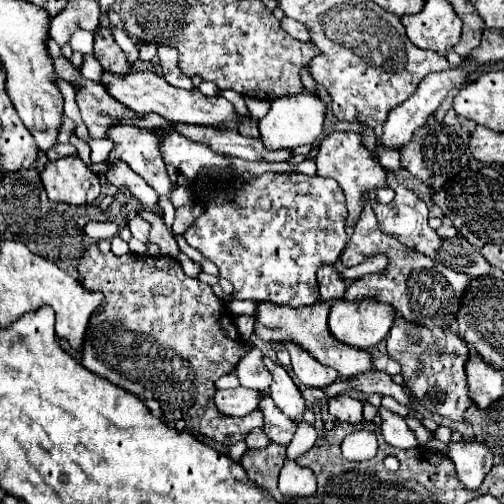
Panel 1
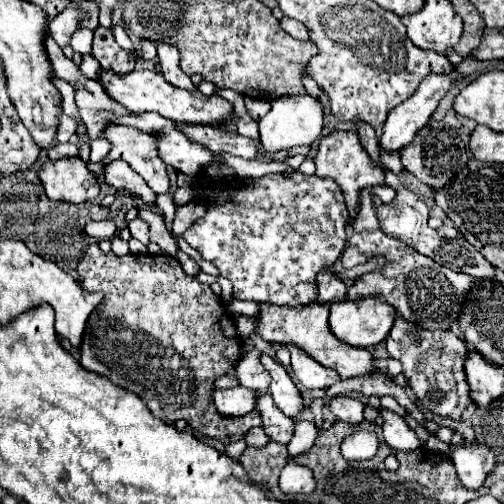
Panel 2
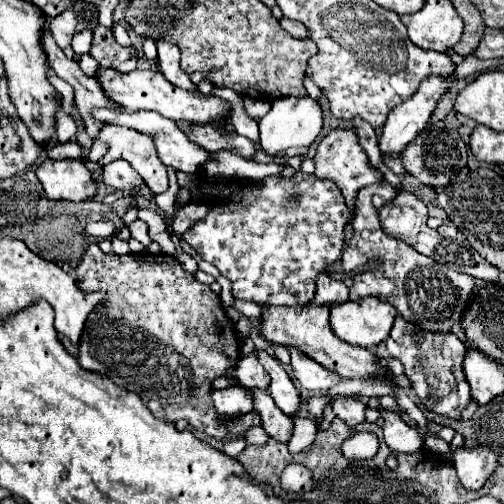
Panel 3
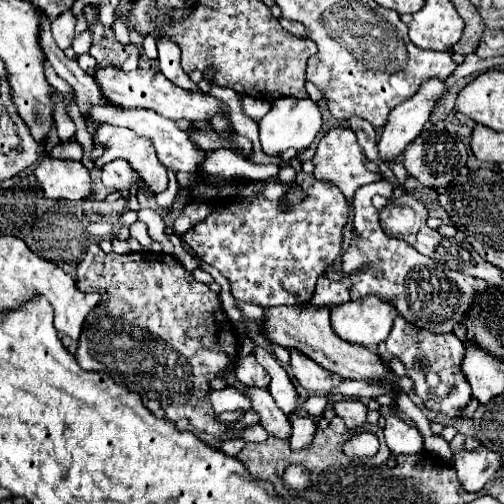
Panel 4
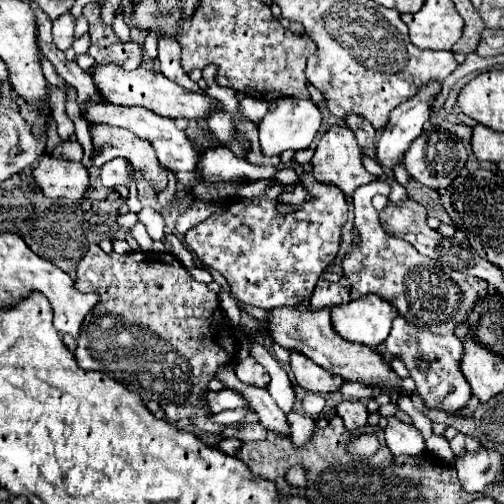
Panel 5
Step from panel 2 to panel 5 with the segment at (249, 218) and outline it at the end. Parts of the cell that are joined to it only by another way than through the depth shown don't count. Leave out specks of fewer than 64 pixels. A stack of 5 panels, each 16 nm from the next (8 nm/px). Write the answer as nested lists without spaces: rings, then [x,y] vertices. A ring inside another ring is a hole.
[[[302,174],[300,182],[304,184],[304,188],[308,188],[312,200],[302,206],[296,206],[298,210],[294,214],[282,216],[276,212],[276,196],[282,194],[282,186],[272,186],[266,192],[266,200],[252,200],[252,208],[240,206],[244,200],[232,202],[226,212],[222,212],[220,216],[218,214],[210,216],[202,224],[190,228],[184,236],[186,246],[192,248],[196,258],[204,266],[218,270],[228,280],[232,296],[242,304],[258,306],[262,310],[272,310],[278,306],[294,306],[302,298],[310,298],[318,282],[318,276],[338,254],[340,230],[348,214],[348,202],[344,194],[334,184],[318,182],[312,174]]]

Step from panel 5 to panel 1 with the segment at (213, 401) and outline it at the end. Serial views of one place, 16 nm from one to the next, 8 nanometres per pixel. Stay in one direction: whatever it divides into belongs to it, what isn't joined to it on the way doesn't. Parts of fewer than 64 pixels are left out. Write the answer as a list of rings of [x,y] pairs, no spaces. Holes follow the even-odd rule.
[[[238,386],[232,390],[216,390],[214,394],[214,404],[220,412],[228,416],[246,416],[252,410],[256,410],[260,400],[260,392]]]

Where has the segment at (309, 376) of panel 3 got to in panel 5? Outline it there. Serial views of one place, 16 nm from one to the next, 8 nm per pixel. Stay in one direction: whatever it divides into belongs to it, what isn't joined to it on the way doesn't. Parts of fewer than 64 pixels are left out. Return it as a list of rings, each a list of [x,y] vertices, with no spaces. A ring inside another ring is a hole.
[[[292,352],[290,358],[292,358],[290,366],[292,366],[292,372],[294,372],[298,386],[302,386],[308,392],[334,394],[344,384],[344,380],[340,380],[340,376],[332,376],[328,370],[320,368],[316,362],[306,358],[304,354]]]

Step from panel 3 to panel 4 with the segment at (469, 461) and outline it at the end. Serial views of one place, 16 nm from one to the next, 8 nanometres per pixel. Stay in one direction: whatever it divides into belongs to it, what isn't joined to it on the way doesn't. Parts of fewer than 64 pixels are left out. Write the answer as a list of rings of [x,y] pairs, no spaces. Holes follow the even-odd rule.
[[[480,446],[474,452],[460,452],[454,456],[454,468],[458,472],[458,480],[466,492],[480,492],[488,482],[498,478],[502,468],[500,454]]]

